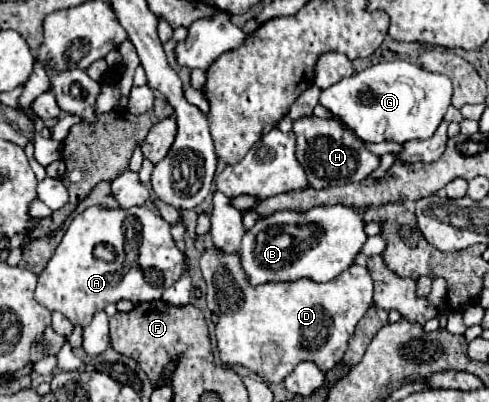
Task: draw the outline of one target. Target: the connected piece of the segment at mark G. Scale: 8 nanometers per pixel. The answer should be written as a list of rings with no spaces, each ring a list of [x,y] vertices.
[[[405,60],[381,62],[323,90],[319,102],[365,142],[427,140],[451,104],[451,80]]]

